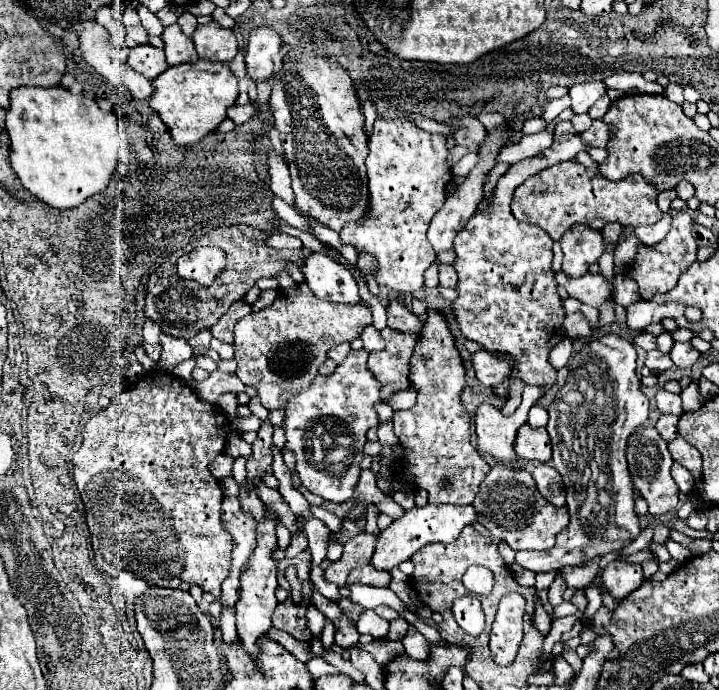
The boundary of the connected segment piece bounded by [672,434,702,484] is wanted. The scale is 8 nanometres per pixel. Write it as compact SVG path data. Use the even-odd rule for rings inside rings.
M680 434L672 442L672 458L690 470L696 484L700 482L700 478L702 478L702 454L698 454L698 450L694 446L690 446Z

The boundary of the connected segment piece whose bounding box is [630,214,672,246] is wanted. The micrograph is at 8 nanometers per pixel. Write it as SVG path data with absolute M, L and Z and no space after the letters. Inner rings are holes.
M664 214L664 218L652 226L636 226L632 228L630 232L646 246L652 246L654 242L660 242L660 238L664 238L664 234L668 232L670 228L670 222L672 222L672 216L670 214Z

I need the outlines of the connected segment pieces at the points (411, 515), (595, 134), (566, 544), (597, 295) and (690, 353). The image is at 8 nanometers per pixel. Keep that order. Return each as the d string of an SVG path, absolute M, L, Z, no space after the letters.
M426 504L424 508L408 510L400 520L394 520L386 530L382 530L382 534L378 536L376 550L372 554L370 566L374 566L376 570L390 572L394 566L408 560L414 552L418 552L426 544L454 542L458 538L458 534L462 532L462 528L474 524L476 520L478 520L478 514L476 514L474 506L434 506L434 504Z
M594 120L592 126L582 134L582 142L588 144L588 146L598 146L598 148L604 148L606 142L608 142L608 128L602 120Z
M604 334L598 340L590 340L570 360L570 372L566 384L550 404L550 420L546 430L552 442L552 466L562 474L566 486L566 508L570 514L568 530L558 534L556 546L546 551L518 551L516 562L532 572L562 570L566 566L586 566L596 556L620 552L628 542L636 540L642 532L640 518L634 510L634 486L626 466L626 442L648 420L648 398L642 392L636 376L637 352L634 344L618 334Z
M560 270L556 272L556 280L568 292L570 298L576 298L582 304L590 304L594 308L600 308L614 294L612 284L600 274L586 272L580 278L570 278Z
M674 342L670 350L670 358L678 368L690 368L700 358L700 352L696 352L690 346L690 342Z

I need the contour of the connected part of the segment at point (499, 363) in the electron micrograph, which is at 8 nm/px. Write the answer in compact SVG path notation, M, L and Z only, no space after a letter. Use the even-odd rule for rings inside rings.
M484 350L472 354L470 362L474 366L478 382L482 382L484 386L496 386L496 384L504 382L504 378L510 374L510 368L512 368L510 358L506 358L506 356L494 358L494 354L488 354Z

